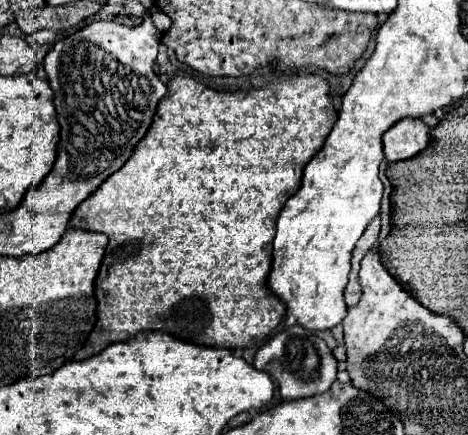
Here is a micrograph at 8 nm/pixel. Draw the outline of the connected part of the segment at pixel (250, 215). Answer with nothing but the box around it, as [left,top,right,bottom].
[72,74,338,360]

